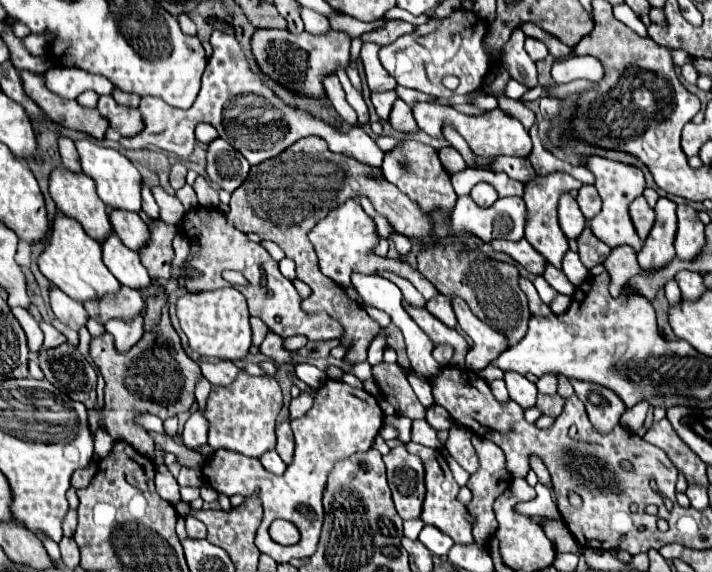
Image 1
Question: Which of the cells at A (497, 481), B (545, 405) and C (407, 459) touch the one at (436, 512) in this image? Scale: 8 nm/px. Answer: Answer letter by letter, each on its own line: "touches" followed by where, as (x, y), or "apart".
A: touches (472, 532)
B: apart
C: touches (424, 475)

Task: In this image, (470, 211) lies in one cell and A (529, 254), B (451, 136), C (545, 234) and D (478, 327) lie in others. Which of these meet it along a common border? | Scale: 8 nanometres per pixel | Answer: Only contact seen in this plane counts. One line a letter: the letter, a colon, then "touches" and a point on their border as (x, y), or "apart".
A: touches (506, 239)
B: apart
C: touches (525, 216)
D: apart

